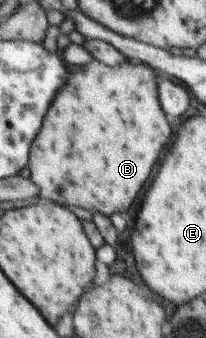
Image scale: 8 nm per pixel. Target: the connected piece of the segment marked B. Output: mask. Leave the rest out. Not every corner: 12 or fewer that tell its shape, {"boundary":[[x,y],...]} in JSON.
{"boundary":[[141,62],[67,65],[41,201],[128,211],[172,135]]}

